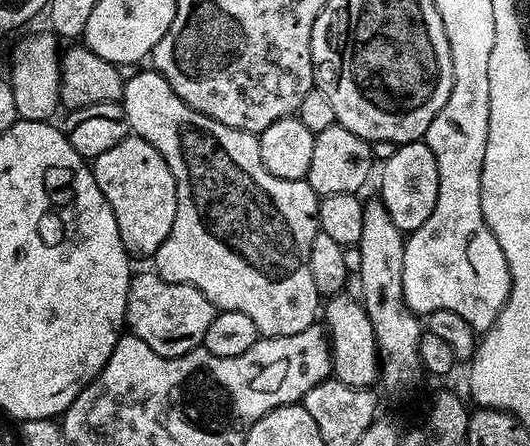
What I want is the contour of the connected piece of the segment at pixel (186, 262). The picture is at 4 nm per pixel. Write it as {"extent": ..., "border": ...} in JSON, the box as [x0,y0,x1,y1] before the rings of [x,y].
{"extent":[121,68,321,338],"border":[[[154,68],[143,70],[140,74],[128,77],[123,83],[123,97],[121,105],[130,133],[137,138],[144,138],[169,164],[169,172],[173,172],[175,191],[177,192],[177,212],[173,220],[173,228],[169,228],[169,236],[161,248],[153,255],[154,273],[160,274],[165,280],[173,284],[189,285],[197,288],[204,296],[211,301],[219,310],[232,310],[233,312],[245,312],[253,324],[257,324],[260,335],[265,338],[280,338],[281,336],[297,336],[297,332],[305,332],[311,326],[316,325],[321,314],[321,296],[317,292],[317,284],[313,284],[313,272],[309,272],[309,254],[313,248],[313,240],[321,233],[319,229],[319,199],[320,195],[313,192],[313,188],[306,180],[281,180],[281,176],[273,176],[269,168],[265,168],[265,160],[261,160],[261,148],[259,139],[254,134],[229,128],[185,104],[177,92],[165,80],[165,76]]]}

